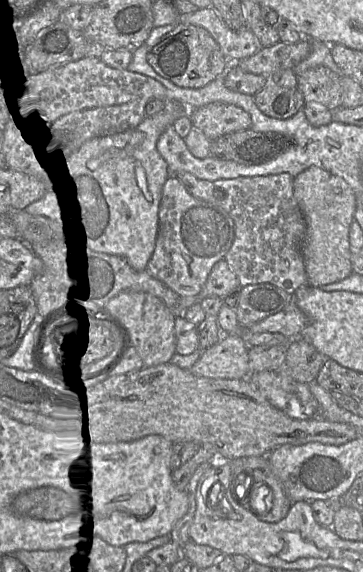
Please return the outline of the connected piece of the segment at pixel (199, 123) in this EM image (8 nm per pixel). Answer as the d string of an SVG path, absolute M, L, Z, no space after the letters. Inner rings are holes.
M214 102L189 111L193 127L213 141L220 136L243 131L251 126L251 116L242 107Z

